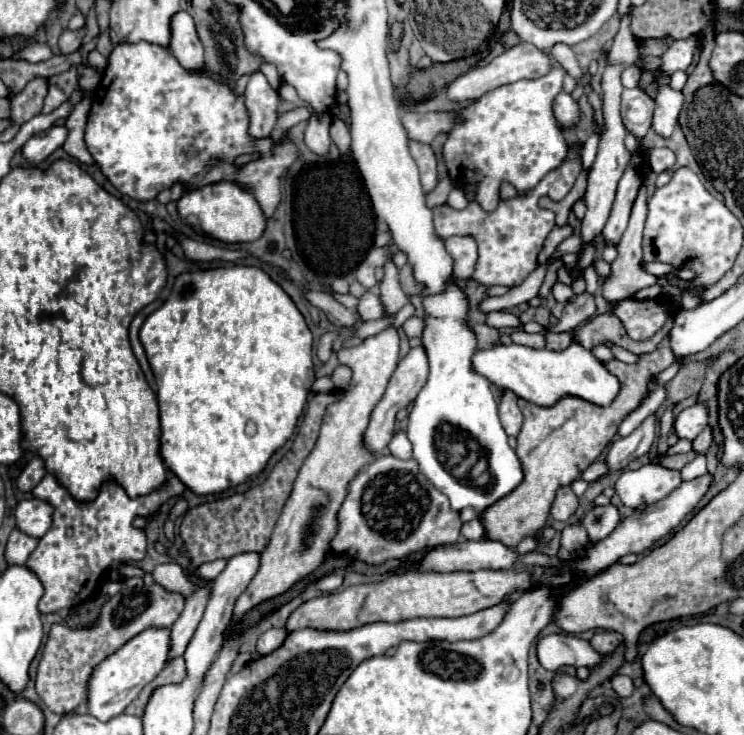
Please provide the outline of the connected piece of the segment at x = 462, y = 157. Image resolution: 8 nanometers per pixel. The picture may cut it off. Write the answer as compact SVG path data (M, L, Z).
M551 68L549 74L537 80L501 86L461 112L463 120L449 134L443 156L453 180L477 184L477 202L485 210L497 206L501 182L511 182L523 194L565 160L569 144L551 110L565 74L563 68Z

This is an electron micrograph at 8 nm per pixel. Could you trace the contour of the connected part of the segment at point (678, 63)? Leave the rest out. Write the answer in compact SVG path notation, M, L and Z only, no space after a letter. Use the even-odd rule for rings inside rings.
M689 36L687 40L677 40L673 46L663 54L661 70L655 72L655 80L671 76L675 70L687 70L687 66L693 60L693 50L697 48L695 36Z

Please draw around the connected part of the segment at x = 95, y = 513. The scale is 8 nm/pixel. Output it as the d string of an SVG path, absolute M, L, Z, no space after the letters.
M45 474L43 480L33 488L33 498L45 500L53 506L53 524L49 532L39 538L37 548L27 560L27 568L41 580L45 594L41 596L37 608L41 614L51 614L61 608L75 608L87 602L99 584L99 578L105 570L113 568L117 562L143 560L147 538L143 530L133 528L135 516L149 516L163 502L181 494L185 486L169 474L169 480L163 488L131 500L121 486L115 482L103 484L97 500L81 504L75 502L67 490L57 482L53 474Z

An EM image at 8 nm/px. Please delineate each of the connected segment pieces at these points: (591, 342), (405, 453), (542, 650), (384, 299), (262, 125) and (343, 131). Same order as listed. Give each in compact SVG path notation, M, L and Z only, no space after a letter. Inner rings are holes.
M607 312L607 314L601 314L601 316L593 316L585 326L577 328L573 332L573 338L577 344L583 344L583 348L587 350L593 350L597 344L603 344L603 342L613 342L633 354L647 354L647 352L653 352L665 338L667 338L667 332L671 330L671 324L673 324L673 312L667 314L667 322L665 326L651 338L651 340L631 340L621 324L621 320Z
M397 432L393 436L393 440L389 442L389 452L401 460L409 460L411 458L411 442L409 442L407 434Z
M551 634L539 640L537 658L547 670L557 670L561 666L587 666L593 668L601 664L607 656L599 654L587 640L571 634Z
M387 260L383 270L385 270L385 276L379 282L379 298L385 308L385 316L393 316L407 304L407 296L399 286L399 278L397 278L399 268L395 266L395 262Z
M261 72L251 74L245 88L245 108L249 114L249 136L255 140L267 138L279 118L279 98L267 84Z
M335 118L335 120L331 122L329 136L331 136L331 140L337 144L337 148L339 148L339 152L341 152L341 154L347 154L347 152L349 152L351 136L349 136L349 128L345 126L345 122L343 122L343 120Z

